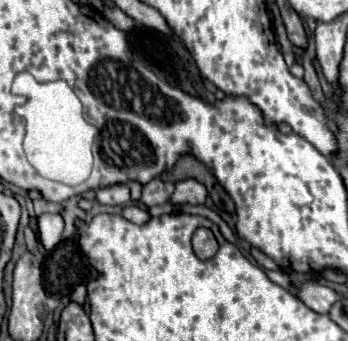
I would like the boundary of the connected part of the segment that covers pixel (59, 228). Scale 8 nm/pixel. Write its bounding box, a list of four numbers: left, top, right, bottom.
[38,213,64,247]

